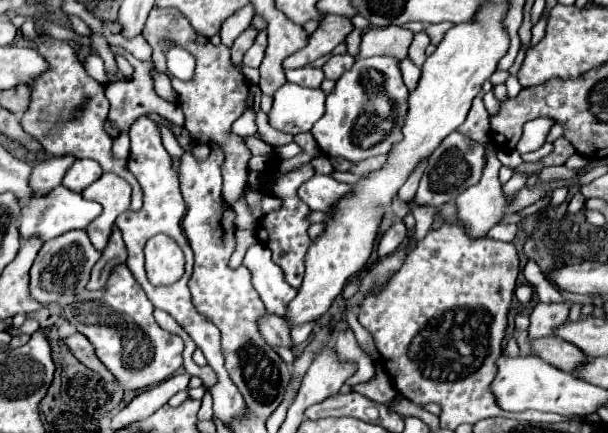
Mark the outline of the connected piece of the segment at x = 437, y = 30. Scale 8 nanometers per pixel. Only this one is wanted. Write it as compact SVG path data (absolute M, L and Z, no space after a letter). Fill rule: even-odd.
M435 23L435 25L427 25L425 33L429 35L429 39L431 39L433 45L439 45L439 41L443 39L443 35L445 35L445 31L449 27L451 27L451 23Z

